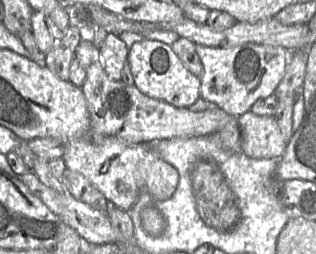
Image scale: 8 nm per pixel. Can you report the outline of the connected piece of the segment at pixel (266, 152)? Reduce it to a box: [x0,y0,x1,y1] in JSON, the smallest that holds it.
[238,110,288,159]

